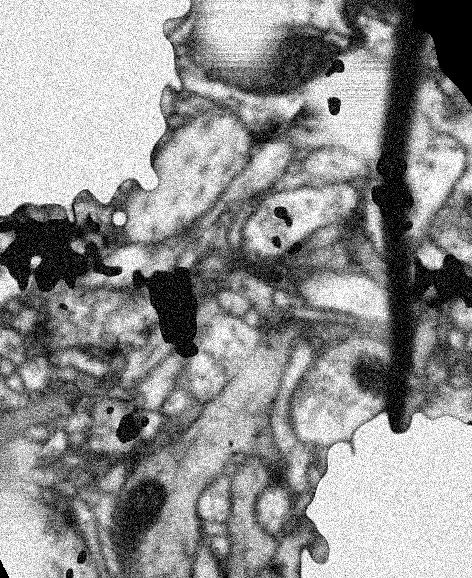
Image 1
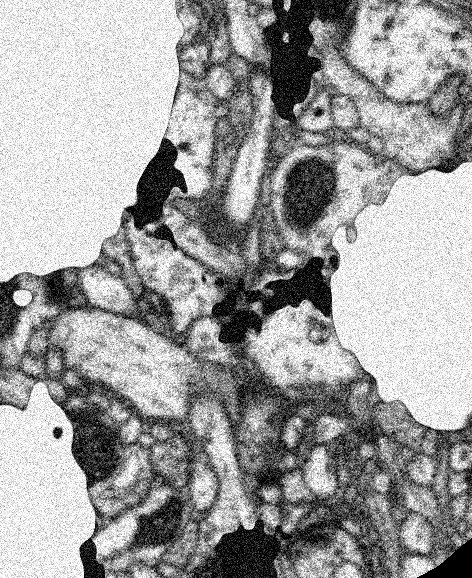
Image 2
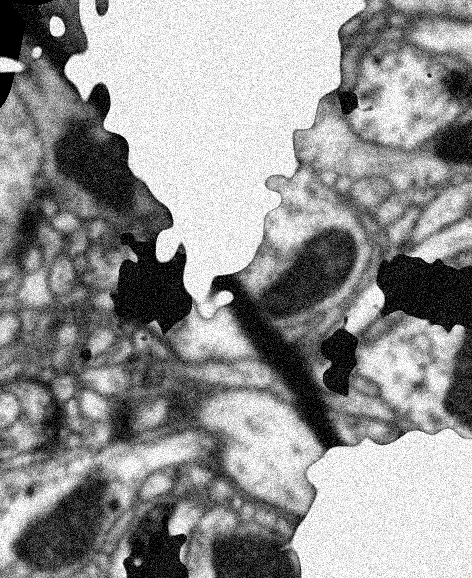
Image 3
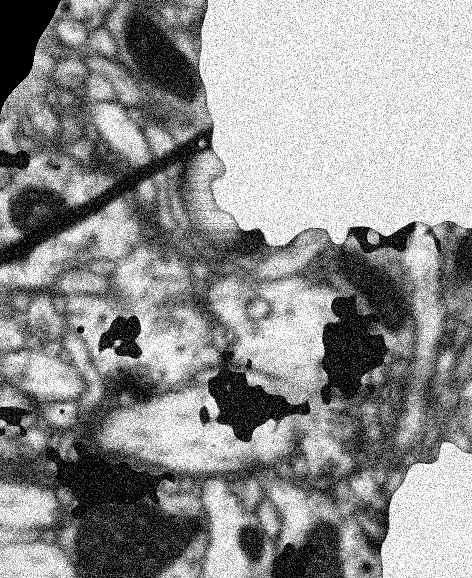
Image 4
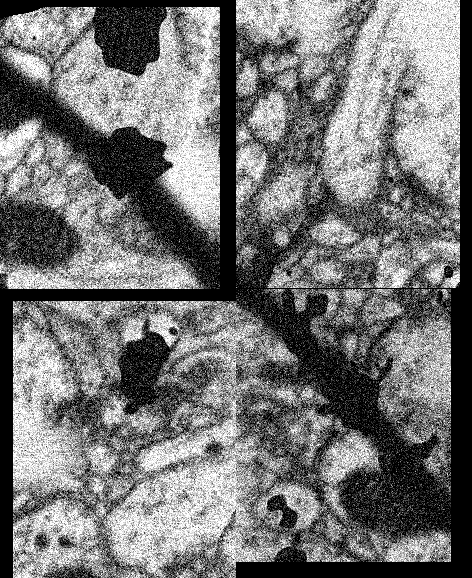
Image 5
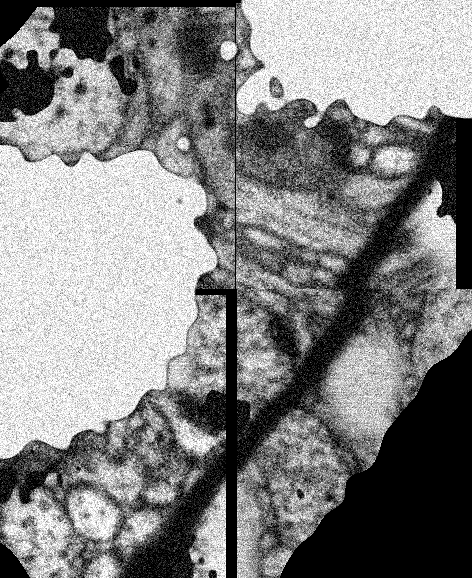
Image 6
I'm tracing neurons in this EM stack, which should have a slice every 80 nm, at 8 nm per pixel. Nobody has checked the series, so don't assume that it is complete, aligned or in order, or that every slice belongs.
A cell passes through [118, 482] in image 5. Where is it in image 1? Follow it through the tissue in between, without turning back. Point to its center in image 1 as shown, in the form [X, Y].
[307, 138]

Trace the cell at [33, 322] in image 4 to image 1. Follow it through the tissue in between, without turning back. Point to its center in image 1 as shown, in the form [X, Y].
[328, 165]

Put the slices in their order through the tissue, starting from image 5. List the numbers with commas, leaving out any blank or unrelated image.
5, 6, 1, 2, 3, 4

